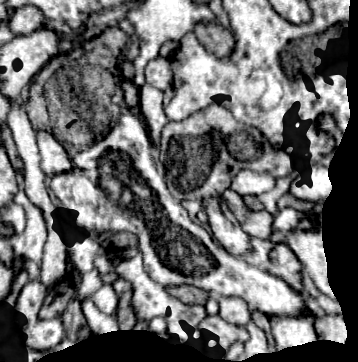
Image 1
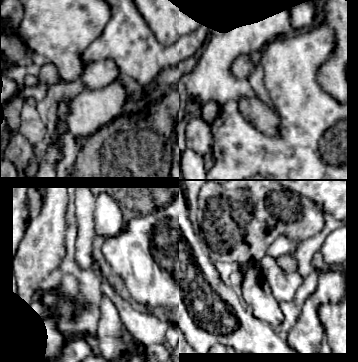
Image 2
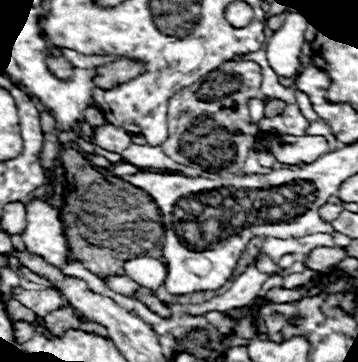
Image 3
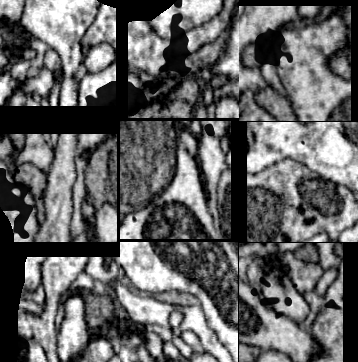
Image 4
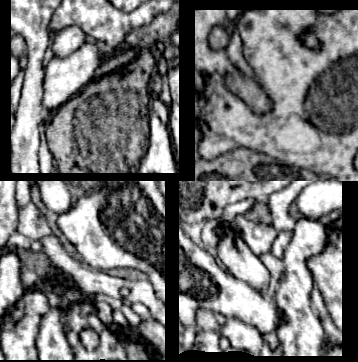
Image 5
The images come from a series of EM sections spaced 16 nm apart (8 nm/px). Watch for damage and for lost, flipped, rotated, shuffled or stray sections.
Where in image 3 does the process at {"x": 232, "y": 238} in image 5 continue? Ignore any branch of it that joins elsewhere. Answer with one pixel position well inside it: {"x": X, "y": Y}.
{"x": 289, "y": 150}

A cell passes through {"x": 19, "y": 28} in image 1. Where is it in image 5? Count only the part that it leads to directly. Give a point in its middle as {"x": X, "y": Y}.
{"x": 66, "y": 41}

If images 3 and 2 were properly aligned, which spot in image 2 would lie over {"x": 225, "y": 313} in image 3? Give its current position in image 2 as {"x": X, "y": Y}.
{"x": 118, "y": 321}

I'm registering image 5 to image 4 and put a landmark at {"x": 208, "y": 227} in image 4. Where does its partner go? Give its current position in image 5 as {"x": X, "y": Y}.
{"x": 160, "y": 208}

